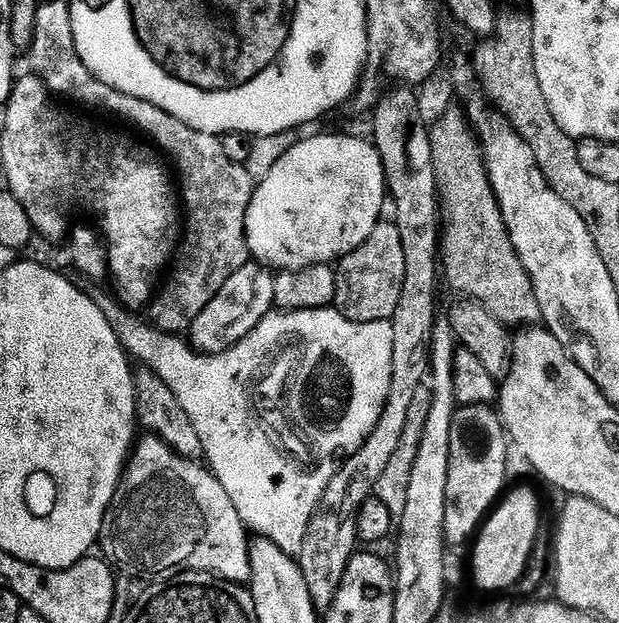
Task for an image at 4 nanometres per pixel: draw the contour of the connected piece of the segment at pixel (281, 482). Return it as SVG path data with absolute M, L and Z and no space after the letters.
M333 306L311 311L271 313L266 315L235 347L219 355L198 354L185 338L163 331L160 381L164 381L168 389L172 389L184 413L188 413L188 421L196 425L196 434L200 437L205 462L220 481L220 485L224 485L224 493L232 497L232 505L236 505L236 513L240 513L243 523L257 536L271 539L286 555L296 557L302 552L308 525L332 477L337 473L340 464L351 455L355 455L364 445L364 441L368 441L372 429L376 429L376 421L380 421L384 413L388 401L388 389L392 389L392 325L389 321L353 323L344 318Z

